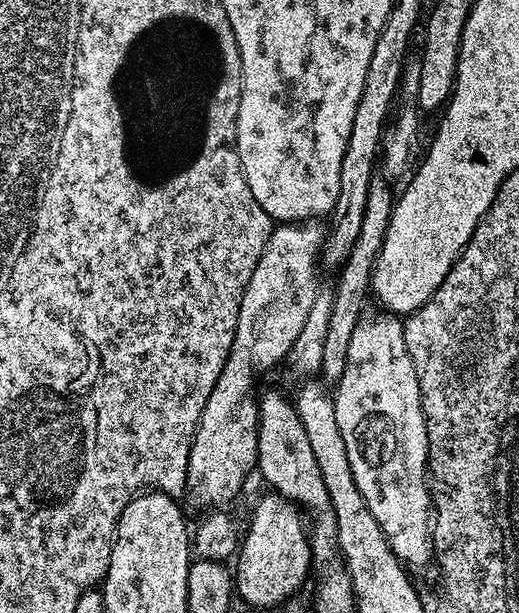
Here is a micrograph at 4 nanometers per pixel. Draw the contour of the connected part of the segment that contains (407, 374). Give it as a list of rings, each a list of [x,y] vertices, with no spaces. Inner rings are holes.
[[[383,309],[377,312],[377,315],[361,315],[354,329],[354,337],[350,337],[350,349],[346,349],[346,369],[334,387],[336,420],[342,441],[346,441],[346,457],[350,457],[354,485],[358,485],[362,501],[366,501],[370,513],[374,513],[374,521],[378,521],[390,549],[409,568],[424,567],[434,559],[434,508],[428,470],[428,423],[424,419],[424,400],[420,394],[416,366],[406,345],[403,322]]]

